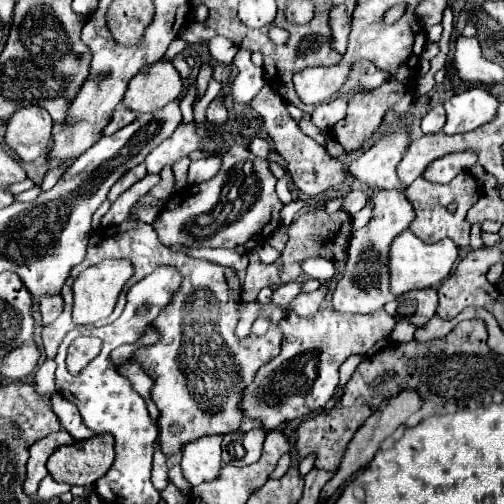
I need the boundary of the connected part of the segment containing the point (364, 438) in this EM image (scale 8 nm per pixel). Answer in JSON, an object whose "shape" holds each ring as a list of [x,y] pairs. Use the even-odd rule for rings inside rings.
{"shape":[[[401,390],[397,396],[391,396],[391,398],[383,400],[383,402],[379,404],[377,412],[367,420],[367,424],[363,424],[363,428],[357,430],[357,434],[355,434],[353,440],[349,442],[347,452],[345,452],[345,456],[343,456],[343,462],[341,462],[339,468],[337,468],[337,474],[335,474],[335,476],[331,478],[331,482],[327,482],[325,488],[323,488],[323,500],[329,498],[339,486],[343,486],[345,480],[349,480],[359,468],[365,468],[365,466],[369,464],[369,460],[375,456],[375,452],[381,448],[383,440],[385,440],[389,434],[393,434],[401,424],[405,424],[411,414],[419,412],[423,402],[425,402],[425,400],[421,398],[419,390]]]}

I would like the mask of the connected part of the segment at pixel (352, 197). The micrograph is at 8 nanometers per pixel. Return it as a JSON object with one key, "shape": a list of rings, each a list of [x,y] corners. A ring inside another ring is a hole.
{"shape":[[[351,190],[347,196],[343,196],[343,206],[341,206],[341,210],[353,216],[353,214],[359,212],[365,204],[367,204],[367,194],[361,192],[361,190]]]}

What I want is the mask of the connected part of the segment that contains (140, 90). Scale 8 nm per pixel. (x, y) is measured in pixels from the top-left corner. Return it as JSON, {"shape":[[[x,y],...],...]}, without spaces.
{"shape":[[[169,60],[165,62],[159,62],[159,64],[151,64],[147,70],[141,70],[137,72],[131,80],[129,80],[129,86],[127,86],[127,92],[125,92],[125,98],[123,98],[123,104],[127,108],[131,108],[133,112],[153,112],[155,108],[163,108],[167,104],[167,100],[175,100],[179,98],[179,94],[183,92],[185,88],[185,80],[181,78],[181,74],[173,68],[173,64]]]}

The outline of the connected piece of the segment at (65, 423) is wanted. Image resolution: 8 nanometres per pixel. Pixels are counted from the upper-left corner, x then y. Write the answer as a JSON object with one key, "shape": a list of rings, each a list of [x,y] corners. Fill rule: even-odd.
{"shape":[[[55,394],[55,396],[51,398],[51,408],[53,408],[53,412],[59,416],[61,426],[63,426],[75,440],[85,440],[85,438],[95,436],[95,432],[89,430],[89,428],[83,424],[83,418],[81,418],[79,410],[75,408],[75,404],[71,404],[69,400],[65,400],[61,394]]]}

